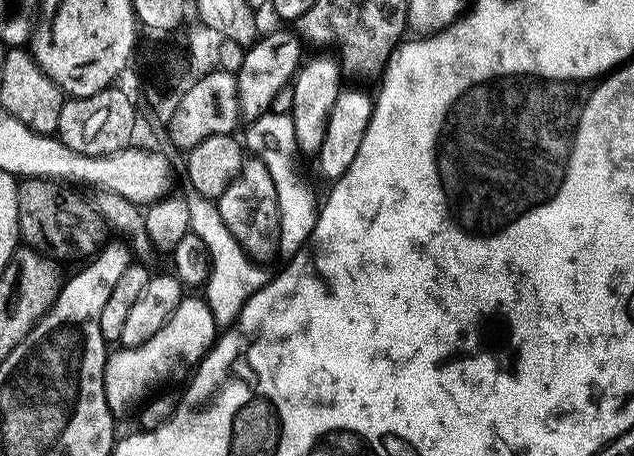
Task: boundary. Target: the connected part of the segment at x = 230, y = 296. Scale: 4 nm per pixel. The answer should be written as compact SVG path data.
M187 189L184 197L188 204L190 231L204 240L210 261L207 279L204 283L204 299L217 327L226 328L235 323L238 315L241 314L243 305L257 283L256 272L248 263L250 260L247 252L228 232L227 226L220 217L217 203L192 189Z

